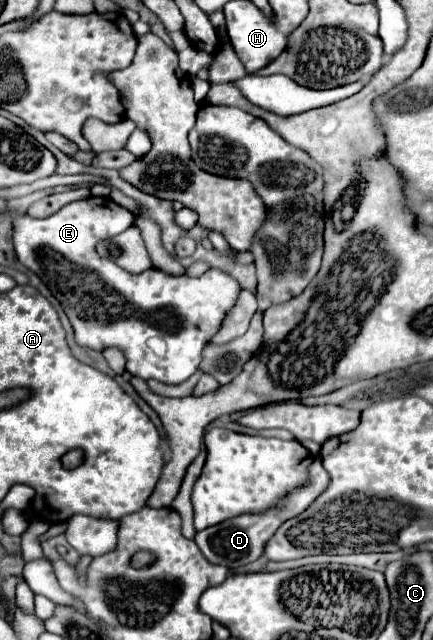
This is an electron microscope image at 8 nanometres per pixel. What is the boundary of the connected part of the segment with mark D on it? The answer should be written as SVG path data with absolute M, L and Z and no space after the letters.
M314 458L310 468L308 468L308 484L294 488L292 492L288 492L278 506L262 512L262 514L242 514L242 516L234 516L232 520L224 520L218 526L210 526L202 532L196 534L196 544L202 550L202 554L206 556L206 560L210 560L212 564L220 564L226 566L230 570L236 570L240 566L246 566L254 560L258 560L264 554L264 546L266 542L274 536L274 532L280 528L282 522L286 522L288 518L294 518L298 514L302 514L318 496L322 490L326 490L330 478L320 462L320 458Z

